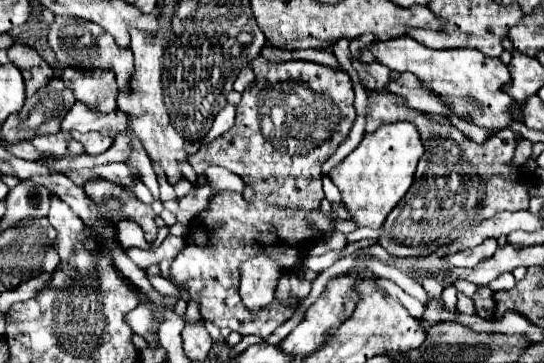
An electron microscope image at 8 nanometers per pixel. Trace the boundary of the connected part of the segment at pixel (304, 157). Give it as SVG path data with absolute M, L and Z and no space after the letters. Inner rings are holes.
M285 60L285 62L257 62L253 66L257 72L257 78L277 78L277 82L265 82L257 80L253 82L245 92L243 100L237 106L237 116L235 124L231 130L215 138L209 146L201 148L197 154L189 156L189 162L193 164L195 172L199 174L199 184L205 182L205 168L215 164L223 166L235 174L239 174L245 184L251 184L255 188L255 200L249 206L241 194L225 190L217 194L205 212L193 218L187 240L207 240L207 246L197 246L189 244L181 254L175 256L171 264L171 278L179 284L183 284L185 292L191 296L191 300L199 302L201 316L205 320L215 322L219 328L231 328L239 334L255 334L259 338L267 338L281 322L293 316L293 306L297 304L295 298L277 302L265 310L259 310L257 316L253 316L239 300L239 264L247 260L253 254L269 254L271 258L277 260L283 272L297 272L303 266L303 260L311 248L311 242L321 236L321 230L315 228L307 216L309 210L317 210L319 202L323 200L323 188L321 188L321 164L343 144L349 136L349 130L355 122L355 108L353 108L353 86L351 78L347 72L329 68L329 66L319 66L317 62L309 60ZM275 206L289 206L301 210L295 214L295 218L283 218L275 210Z

